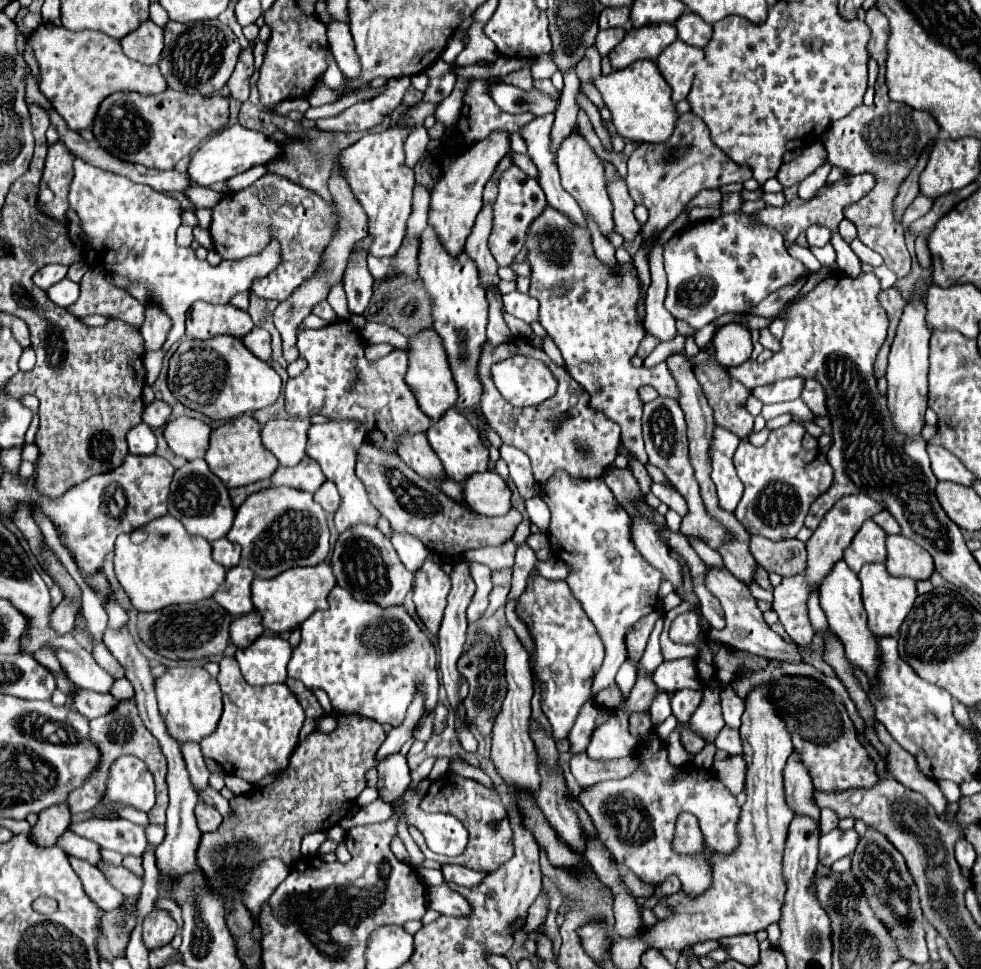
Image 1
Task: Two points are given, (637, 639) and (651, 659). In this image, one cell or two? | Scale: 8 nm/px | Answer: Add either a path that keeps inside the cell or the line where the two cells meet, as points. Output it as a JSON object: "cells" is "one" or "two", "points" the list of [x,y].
{"cells":"two","points":[[637,665],[642,658],[655,624],[663,613]]}

